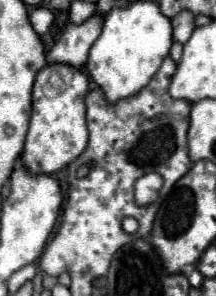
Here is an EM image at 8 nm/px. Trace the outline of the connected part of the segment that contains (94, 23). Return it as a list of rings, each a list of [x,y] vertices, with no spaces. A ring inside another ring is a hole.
[[[90,16],[84,24],[66,24],[66,30],[46,54],[46,64],[68,64],[72,68],[84,68],[90,46],[102,32],[102,18]]]

